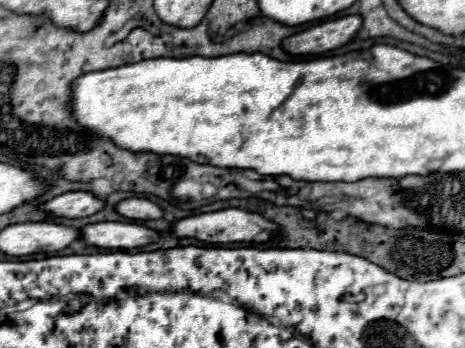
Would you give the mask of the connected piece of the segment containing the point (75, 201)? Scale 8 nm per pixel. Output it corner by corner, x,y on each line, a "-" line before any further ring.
66,192
42,204
42,208
54,216
64,218
84,218
100,212
104,208
104,200
96,198
92,192

